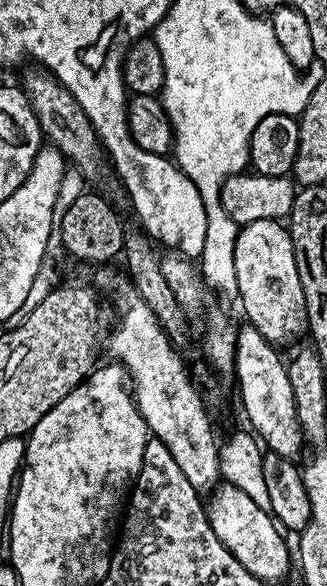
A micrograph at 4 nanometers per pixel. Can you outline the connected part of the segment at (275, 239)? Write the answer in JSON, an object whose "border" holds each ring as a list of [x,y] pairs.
{"border":[[[257,219],[257,223],[242,226],[233,259],[237,265],[237,297],[243,300],[250,325],[276,347],[283,347],[294,337],[304,336],[307,323],[305,295],[301,291],[301,275],[297,275],[290,228],[282,220],[269,219]]]}

